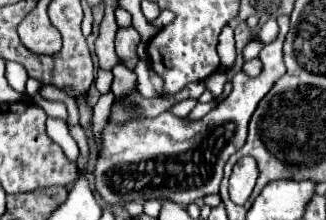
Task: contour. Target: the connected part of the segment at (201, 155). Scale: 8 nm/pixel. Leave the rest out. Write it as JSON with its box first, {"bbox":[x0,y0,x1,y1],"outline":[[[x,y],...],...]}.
{"bbox":[95,16,289,204],"outline":[[[289,16],[277,18],[279,22],[279,34],[275,36],[273,42],[269,42],[261,52],[259,52],[259,60],[263,64],[263,70],[259,76],[249,78],[243,72],[239,72],[231,84],[233,90],[231,94],[221,100],[205,118],[197,120],[195,124],[173,116],[171,112],[163,112],[157,118],[145,118],[145,116],[137,116],[127,120],[125,124],[115,124],[109,122],[103,130],[103,150],[99,154],[97,160],[97,168],[95,168],[95,186],[97,192],[101,194],[101,198],[109,204],[125,204],[131,200],[137,202],[145,202],[145,200],[161,200],[161,198],[171,198],[177,204],[191,204],[207,194],[219,194],[219,184],[223,178],[223,166],[229,160],[229,156],[233,152],[237,152],[247,138],[247,124],[251,114],[255,112],[255,106],[259,104],[259,100],[267,94],[267,90],[271,90],[271,86],[275,84],[277,78],[281,78],[285,66],[283,66],[283,38],[289,30]]]}

